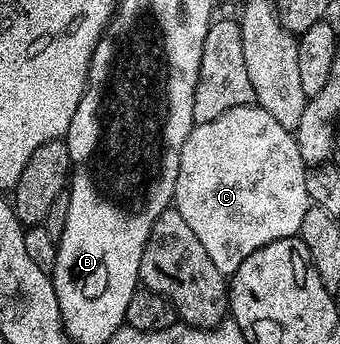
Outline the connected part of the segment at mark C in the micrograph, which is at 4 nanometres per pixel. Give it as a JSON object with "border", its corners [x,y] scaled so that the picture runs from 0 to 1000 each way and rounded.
{"border":[[[753,299],[718,305],[715,311],[679,311],[679,323],[656,323],[644,346],[621,346],[621,358],[585,358],[568,366],[568,378],[550,392],[550,416],[538,416],[532,448],[526,451],[526,520],[515,520],[515,567],[509,570],[509,596],[538,625],[550,660],[562,660],[562,674],[597,706],[609,744],[618,747],[621,765],[644,776],[644,788],[665,799],[679,799],[738,741],[747,730],[762,730],[762,718],[785,718],[785,706],[809,706],[809,695],[844,695],[882,680],[891,625],[903,625],[909,599],[909,558],[897,529],[903,483],[891,451],[874,424],[871,395],[853,378],[821,369],[818,352],[800,334],[785,334]]]}

